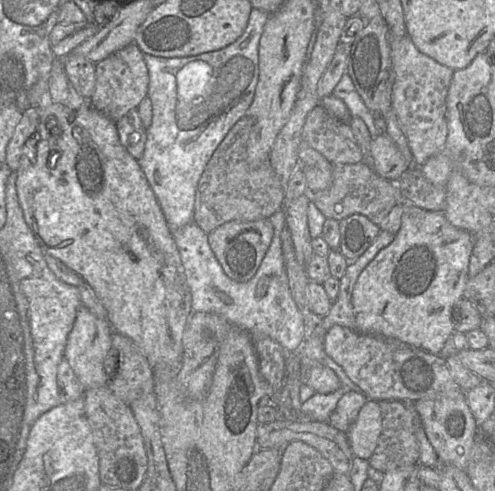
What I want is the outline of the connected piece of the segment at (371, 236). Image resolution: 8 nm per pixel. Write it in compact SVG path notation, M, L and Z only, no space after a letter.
M353 214L339 221L339 251L347 260L356 260L377 238L380 228L369 218Z

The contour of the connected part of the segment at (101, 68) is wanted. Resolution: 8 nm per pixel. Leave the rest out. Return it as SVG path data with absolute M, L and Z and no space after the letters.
M134 42L96 64L95 88L89 103L98 112L117 122L147 97L148 87L149 73L144 53Z

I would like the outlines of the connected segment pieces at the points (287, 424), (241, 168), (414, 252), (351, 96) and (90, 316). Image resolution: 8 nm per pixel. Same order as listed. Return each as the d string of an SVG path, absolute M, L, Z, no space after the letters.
M275 419L269 423L257 424L256 443L259 449L284 447L294 440L303 441L317 449L329 461L334 472L349 475L354 455L347 434L332 427L328 422Z
M244 116L229 130L213 153L199 180L194 222L207 234L220 225L237 221L256 221L269 218L285 204L285 192L269 160L256 168L247 162L246 147L251 120Z
M402 198L401 226L394 240L381 249L360 273L352 292L356 330L365 335L396 339L410 346L439 355L455 332L452 322L454 305L464 297L469 279L469 260L473 249L472 235L453 226L443 212L422 209Z
M348 72L343 74L332 94L347 105L352 117L359 117L365 122L372 138L377 137L381 133L385 133L376 127L373 113L363 102Z
M85 306L78 310L73 328L68 336L64 358L70 364L85 390L108 385L104 361L111 348L112 334L113 329L108 321L98 318Z

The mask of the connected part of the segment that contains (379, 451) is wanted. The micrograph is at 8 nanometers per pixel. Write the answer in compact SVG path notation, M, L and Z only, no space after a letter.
M377 401L382 417L382 431L377 446L368 459L372 468L386 473L410 465L419 464L419 444L416 437L419 426L422 426L420 416L414 401Z

